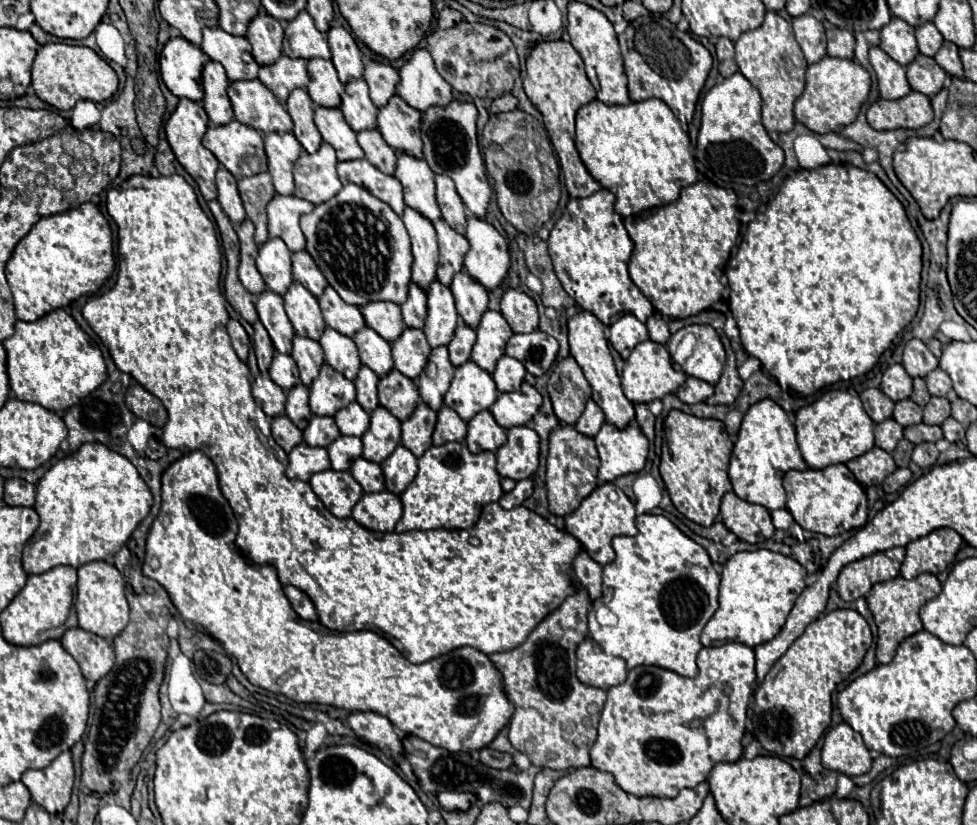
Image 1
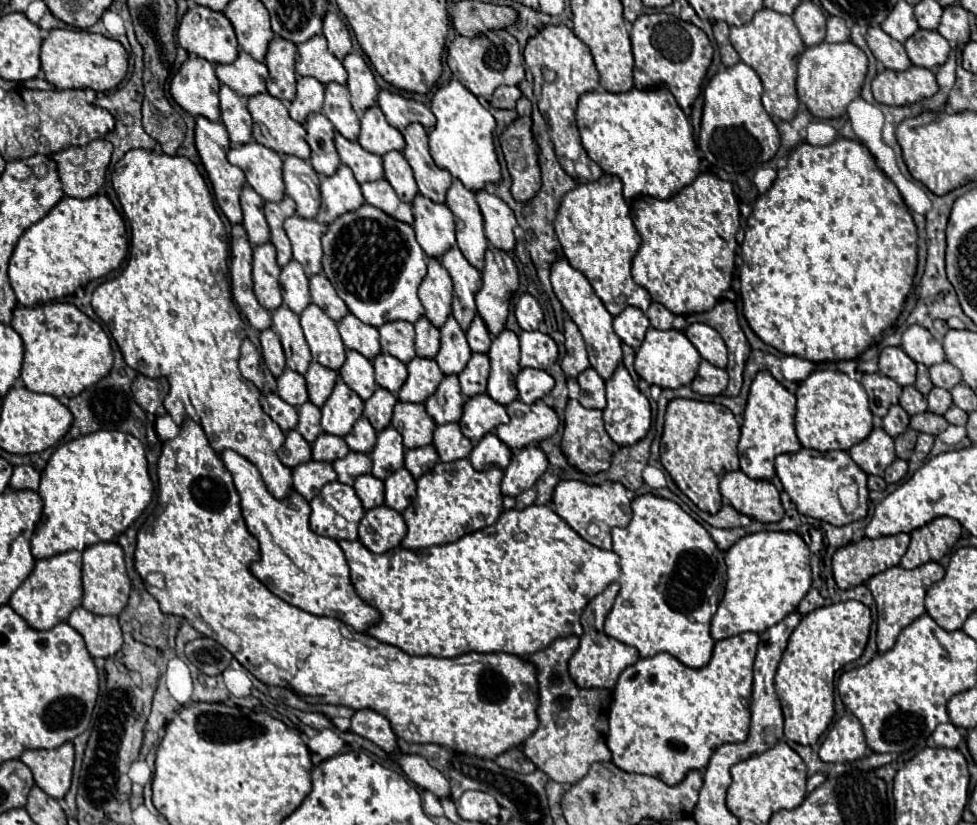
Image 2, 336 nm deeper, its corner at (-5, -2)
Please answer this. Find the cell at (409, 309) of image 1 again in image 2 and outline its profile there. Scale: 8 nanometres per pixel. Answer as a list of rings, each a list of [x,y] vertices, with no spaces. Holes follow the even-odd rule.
[[[419,318],[415,322],[415,332],[417,332],[415,338],[417,356],[433,360],[439,352],[439,330],[427,318]]]

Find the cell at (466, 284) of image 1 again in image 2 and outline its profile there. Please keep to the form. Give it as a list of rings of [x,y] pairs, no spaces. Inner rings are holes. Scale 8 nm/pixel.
[[[477,316],[471,324],[471,328],[467,330],[467,342],[471,346],[473,352],[477,354],[487,354],[489,352],[489,346],[491,346],[491,334],[485,326],[485,322]]]

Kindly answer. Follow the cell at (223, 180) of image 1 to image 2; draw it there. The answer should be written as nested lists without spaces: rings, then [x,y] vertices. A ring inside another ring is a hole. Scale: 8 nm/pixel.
[[[245,186],[241,192],[241,208],[243,208],[243,228],[249,234],[249,242],[259,246],[269,242],[269,224],[263,214],[265,200],[251,188]]]

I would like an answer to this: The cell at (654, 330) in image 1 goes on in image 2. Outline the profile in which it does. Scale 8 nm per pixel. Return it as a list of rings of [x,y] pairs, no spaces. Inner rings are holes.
[[[653,302],[645,314],[647,314],[651,326],[657,328],[657,330],[669,330],[671,324],[673,324],[673,318],[675,318],[675,314],[669,312],[669,310],[667,310],[663,304],[659,304],[659,302]]]

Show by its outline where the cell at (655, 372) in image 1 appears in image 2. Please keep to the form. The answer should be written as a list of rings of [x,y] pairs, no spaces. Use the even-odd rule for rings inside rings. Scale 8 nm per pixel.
[[[649,328],[645,334],[645,340],[635,356],[635,372],[647,380],[649,384],[657,384],[661,388],[679,388],[685,384],[691,384],[691,380],[697,374],[697,366],[701,362],[701,356],[697,348],[689,342],[689,338],[671,328],[671,330],[657,330]]]

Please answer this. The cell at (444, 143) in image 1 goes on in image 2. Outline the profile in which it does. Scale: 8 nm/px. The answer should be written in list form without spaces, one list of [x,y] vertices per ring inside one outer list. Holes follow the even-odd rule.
[[[485,190],[475,192],[477,204],[481,208],[483,220],[485,220],[485,236],[491,242],[491,246],[511,252],[515,248],[515,214],[513,210],[495,194],[489,194]]]

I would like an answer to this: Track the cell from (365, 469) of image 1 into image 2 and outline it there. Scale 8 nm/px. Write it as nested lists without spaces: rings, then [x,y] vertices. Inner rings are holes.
[[[363,474],[361,478],[357,478],[353,488],[365,510],[377,508],[383,504],[383,482],[373,474]]]

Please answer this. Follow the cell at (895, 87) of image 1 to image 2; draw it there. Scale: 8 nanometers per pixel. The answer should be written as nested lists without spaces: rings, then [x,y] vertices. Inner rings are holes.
[[[871,26],[865,34],[865,40],[873,52],[873,56],[891,70],[907,70],[911,66],[911,60],[907,58],[907,52],[901,42],[893,40],[887,32],[883,32],[879,26]]]

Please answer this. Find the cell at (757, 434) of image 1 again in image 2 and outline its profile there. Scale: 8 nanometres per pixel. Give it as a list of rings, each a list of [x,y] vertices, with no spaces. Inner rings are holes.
[[[759,370],[751,382],[737,446],[741,458],[741,470],[749,478],[771,480],[775,476],[775,464],[773,464],[775,456],[801,450],[801,442],[795,434],[793,422],[795,422],[795,396],[785,386],[781,386],[771,376],[769,370]]]

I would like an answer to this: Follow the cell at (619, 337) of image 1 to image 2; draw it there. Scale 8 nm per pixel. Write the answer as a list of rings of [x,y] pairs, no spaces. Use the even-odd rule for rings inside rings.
[[[627,306],[621,314],[613,318],[613,330],[615,334],[629,344],[633,350],[637,350],[645,338],[645,332],[649,328],[649,318],[635,306]]]

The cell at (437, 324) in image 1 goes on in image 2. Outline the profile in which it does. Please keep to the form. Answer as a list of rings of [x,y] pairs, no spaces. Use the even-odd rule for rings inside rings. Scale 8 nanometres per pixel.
[[[453,316],[447,318],[445,326],[441,328],[441,350],[437,354],[437,364],[445,376],[459,374],[471,358],[471,348],[467,344],[465,332],[457,326]]]

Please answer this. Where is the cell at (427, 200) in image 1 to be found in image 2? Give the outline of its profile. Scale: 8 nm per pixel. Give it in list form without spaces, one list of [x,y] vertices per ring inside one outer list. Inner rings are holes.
[[[417,196],[413,200],[413,230],[417,234],[417,242],[423,248],[427,258],[441,258],[455,242],[455,218],[453,212],[445,204],[429,202],[425,196]]]

